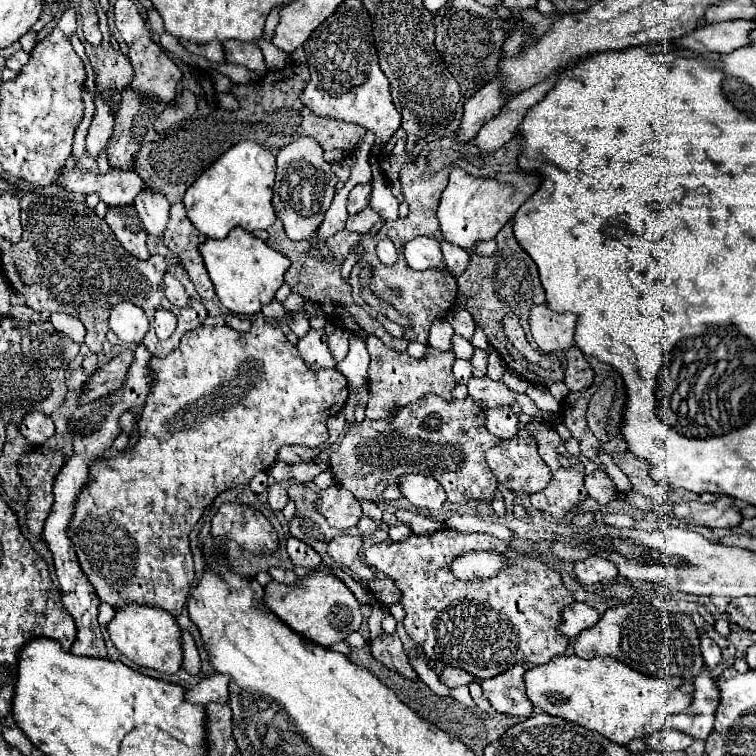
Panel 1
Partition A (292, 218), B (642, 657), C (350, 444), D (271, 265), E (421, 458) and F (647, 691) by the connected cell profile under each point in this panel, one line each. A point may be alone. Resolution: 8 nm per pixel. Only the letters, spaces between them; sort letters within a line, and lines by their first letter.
A
B
C E
D
F

